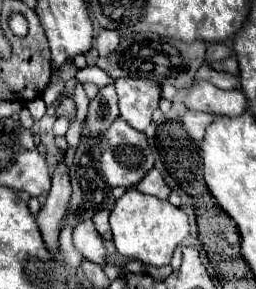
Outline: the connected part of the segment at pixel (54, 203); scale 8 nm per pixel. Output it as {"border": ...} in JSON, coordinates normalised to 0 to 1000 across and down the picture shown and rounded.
{"border":[[[238,557],[207,592],[207,640],[184,675],[176,709],[137,744],[137,765],[152,779],[160,820],[191,862],[191,875],[223,875],[230,862],[230,806],[238,806],[238,765],[262,751],[277,682],[277,633],[254,585],[254,557]]]}

